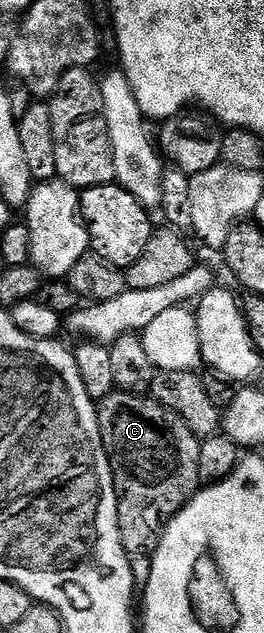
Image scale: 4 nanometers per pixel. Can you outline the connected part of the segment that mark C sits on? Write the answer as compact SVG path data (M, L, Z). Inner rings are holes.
M112 392L98 402L99 430L107 458L115 480L117 515L121 543L128 554L150 554L159 545L167 524L183 510L187 502L199 492L199 464L201 463L201 441L189 431L185 419L157 403L150 395Z

